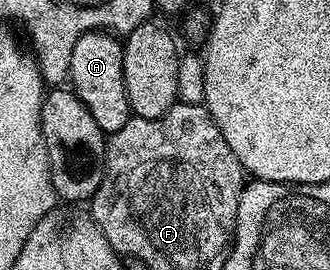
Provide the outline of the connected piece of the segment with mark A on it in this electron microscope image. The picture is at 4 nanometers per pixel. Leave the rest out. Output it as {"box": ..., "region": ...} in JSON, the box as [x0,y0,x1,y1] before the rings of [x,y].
{"box":[69,30,132,135],"region":[[[90,30],[81,36],[81,40],[77,40],[71,57],[69,86],[85,104],[85,108],[93,112],[93,120],[97,120],[104,135],[116,134],[132,117],[131,105],[125,92],[123,42],[106,30]]]}

